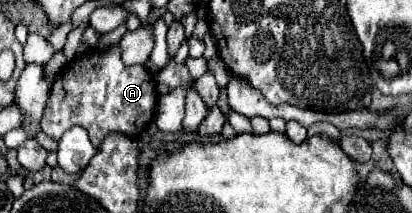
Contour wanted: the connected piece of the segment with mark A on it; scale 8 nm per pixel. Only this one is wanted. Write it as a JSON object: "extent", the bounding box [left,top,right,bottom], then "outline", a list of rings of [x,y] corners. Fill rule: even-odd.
{"extent":[42,46,156,148],"outline":[[[118,46],[110,50],[90,50],[80,60],[72,60],[56,78],[50,100],[42,116],[42,130],[60,140],[72,126],[84,126],[92,144],[98,148],[100,140],[110,132],[120,132],[130,138],[138,136],[154,118],[156,110],[156,80],[144,66],[126,66],[120,58]]]}

